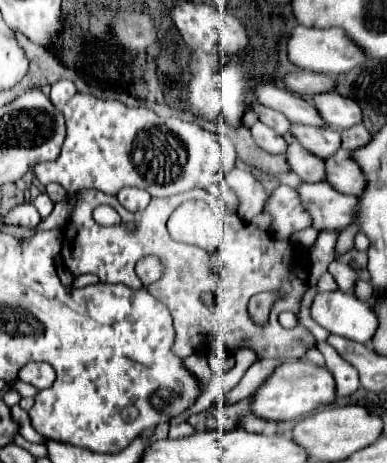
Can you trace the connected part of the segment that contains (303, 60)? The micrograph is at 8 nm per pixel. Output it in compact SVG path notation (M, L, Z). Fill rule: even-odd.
M296 26L292 28L288 40L286 40L286 54L288 54L288 60L298 66L298 68L308 68L312 72L322 72L322 74L328 74L328 76L338 76L338 74L344 74L348 70L352 70L354 66L362 64L366 58L362 54L362 50L352 44L346 34L332 26L332 28L326 28L326 30L318 30L318 28L312 28L312 26Z

